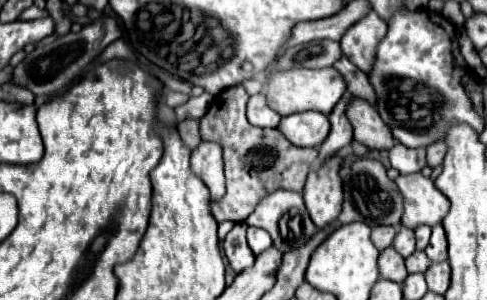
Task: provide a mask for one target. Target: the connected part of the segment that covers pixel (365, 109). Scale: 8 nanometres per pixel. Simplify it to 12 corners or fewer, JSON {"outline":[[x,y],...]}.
{"outline":[[347,94],[353,138],[371,150],[393,146],[375,106]]}

